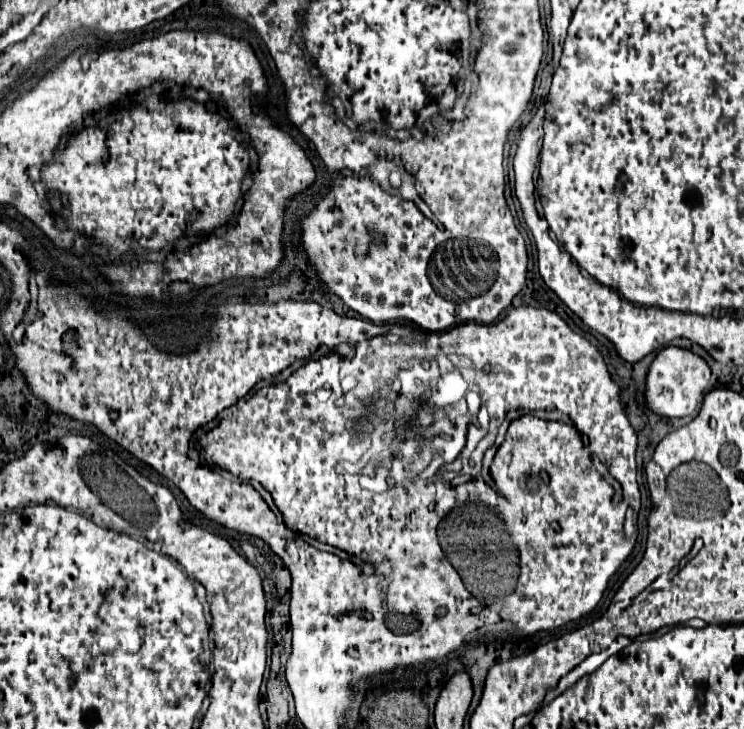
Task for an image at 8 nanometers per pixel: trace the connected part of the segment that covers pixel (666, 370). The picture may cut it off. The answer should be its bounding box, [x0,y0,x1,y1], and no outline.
[644,346,710,418]

